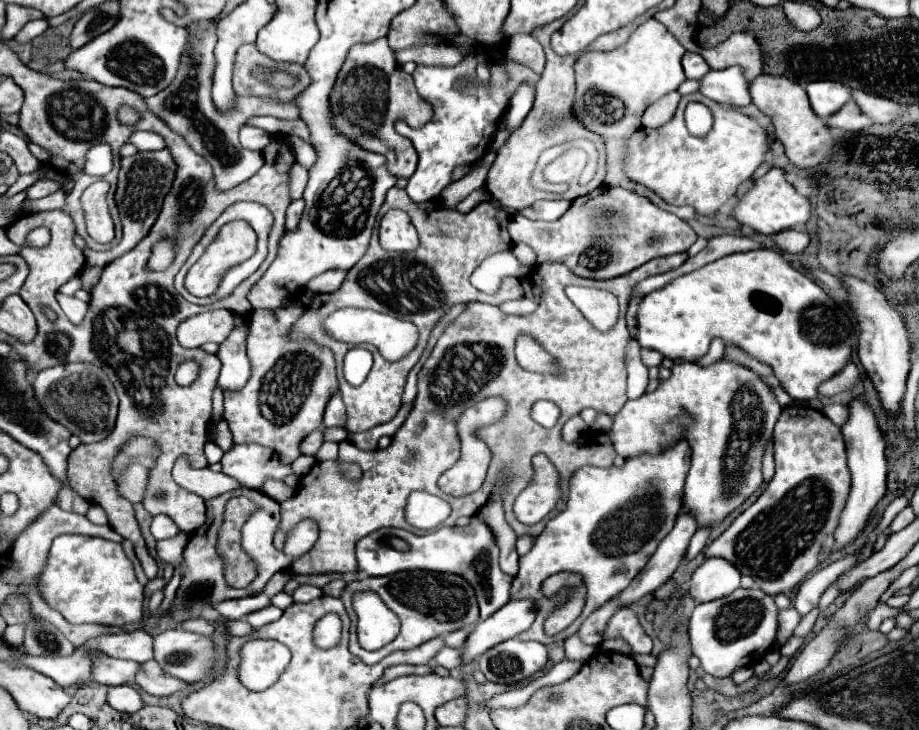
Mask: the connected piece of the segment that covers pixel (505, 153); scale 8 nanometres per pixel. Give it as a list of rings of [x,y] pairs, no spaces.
[[[555,20],[551,24],[535,28],[531,32],[531,36],[537,38],[541,42],[541,46],[545,48],[547,66],[545,66],[539,82],[537,82],[537,94],[535,94],[535,104],[533,104],[531,112],[525,116],[523,124],[513,132],[513,136],[507,140],[507,144],[503,148],[499,148],[497,160],[495,160],[495,164],[489,172],[489,178],[487,178],[487,190],[493,196],[497,196],[501,200],[501,204],[507,204],[515,210],[527,208],[529,204],[533,206],[537,200],[567,198],[565,194],[543,192],[543,190],[539,190],[531,184],[533,170],[535,170],[537,160],[539,160],[543,150],[547,150],[551,146],[557,146],[557,144],[563,144],[563,142],[573,142],[577,138],[591,140],[601,152],[605,148],[605,138],[603,136],[587,130],[581,122],[569,122],[569,120],[573,120],[573,98],[575,98],[575,70],[573,70],[573,64],[577,62],[577,56],[559,56],[549,46],[549,36],[561,24],[563,24],[563,20]]]

